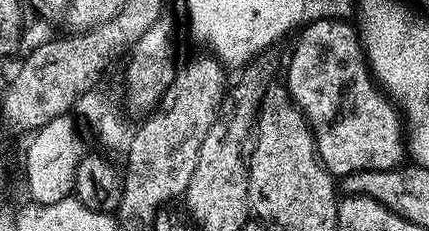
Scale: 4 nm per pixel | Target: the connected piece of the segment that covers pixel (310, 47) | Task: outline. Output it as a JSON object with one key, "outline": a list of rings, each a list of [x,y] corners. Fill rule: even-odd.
{"outline":[[[342,18],[312,20],[297,33],[294,53],[286,68],[284,87],[290,93],[294,105],[306,115],[318,159],[331,176],[341,178],[364,170],[388,170],[403,163],[408,144],[404,139],[404,124],[397,107],[388,99],[385,91],[376,83],[366,62],[359,33]]]}

